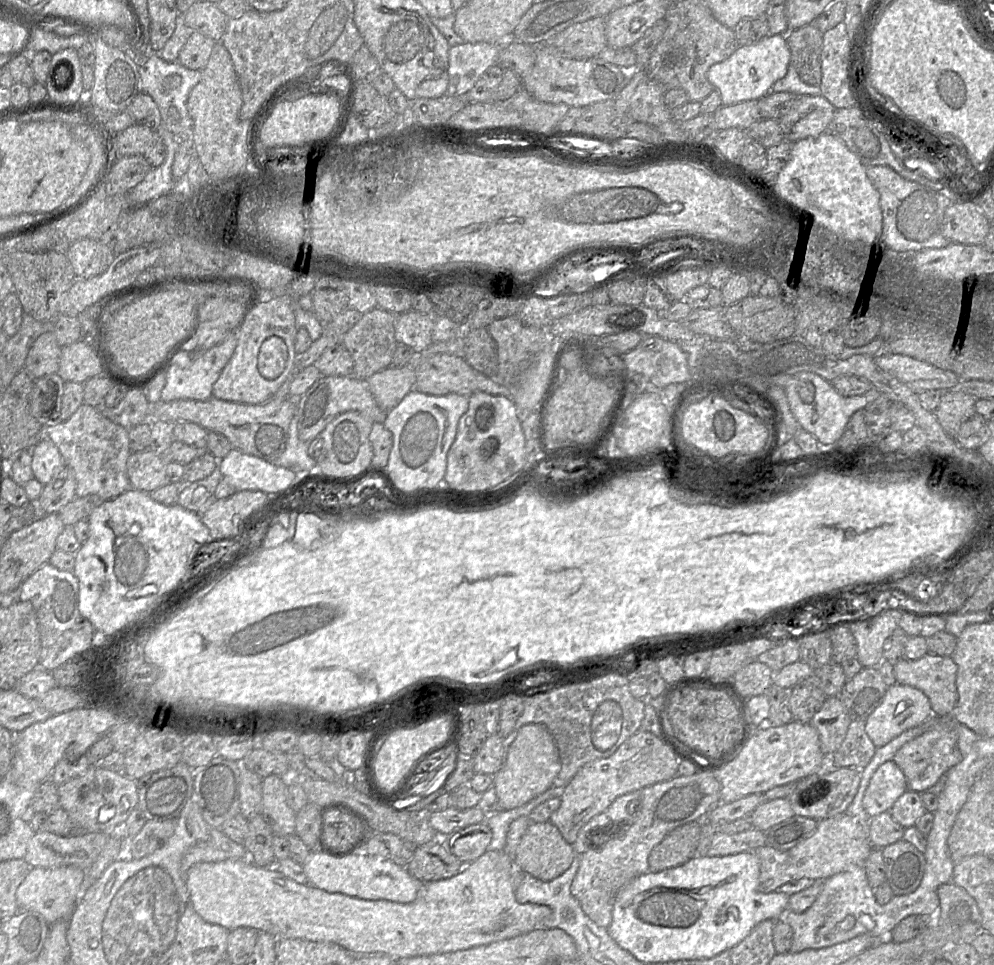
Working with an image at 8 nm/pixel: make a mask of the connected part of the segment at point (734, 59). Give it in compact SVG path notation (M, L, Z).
M769 34L759 42L739 45L726 60L712 65L707 79L721 95L722 105L730 106L744 101L760 100L771 92L772 86L788 71L791 52L786 35Z

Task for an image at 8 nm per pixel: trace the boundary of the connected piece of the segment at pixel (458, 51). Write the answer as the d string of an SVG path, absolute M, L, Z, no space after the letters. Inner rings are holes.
M465 42L450 46L447 95L464 97L480 76L498 63L500 43Z

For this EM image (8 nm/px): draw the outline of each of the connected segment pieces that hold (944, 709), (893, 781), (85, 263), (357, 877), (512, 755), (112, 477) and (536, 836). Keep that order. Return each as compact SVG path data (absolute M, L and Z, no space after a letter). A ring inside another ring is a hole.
M927 653L917 660L901 658L893 664L898 684L921 690L930 700L937 717L952 717L958 700L957 665L952 656Z
M892 760L881 764L872 775L863 797L863 807L870 816L889 811L907 791L902 770Z
M80 239L66 251L77 279L100 275L110 266L116 256L103 242L95 239Z
M318 846L312 850L302 864L307 883L329 893L342 893L365 900L388 900L397 903L414 901L423 883L414 878L405 866L400 866L390 858L372 856L357 852L346 856L332 856Z
M529 723L522 726L510 745L504 764L493 776L499 810L510 810L522 806L552 787L560 772L561 762L555 740L546 726Z
M83 403L67 420L45 426L44 437L58 448L73 471L77 497L95 494L108 500L131 488L126 469L131 453L128 429L106 418L99 407Z
M550 821L531 823L516 849L514 864L542 881L551 881L565 872L576 852Z

